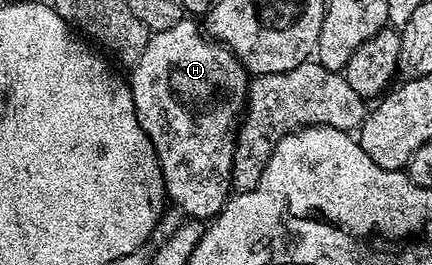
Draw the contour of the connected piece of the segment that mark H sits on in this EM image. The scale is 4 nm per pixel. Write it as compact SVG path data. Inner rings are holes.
M183 16L170 28L153 31L146 46L133 59L134 71L128 74L136 116L152 140L152 148L162 169L167 199L175 202L186 218L213 220L228 201L232 190L230 173L234 163L236 123L243 113L248 89L248 71L227 46L210 37L190 16Z

